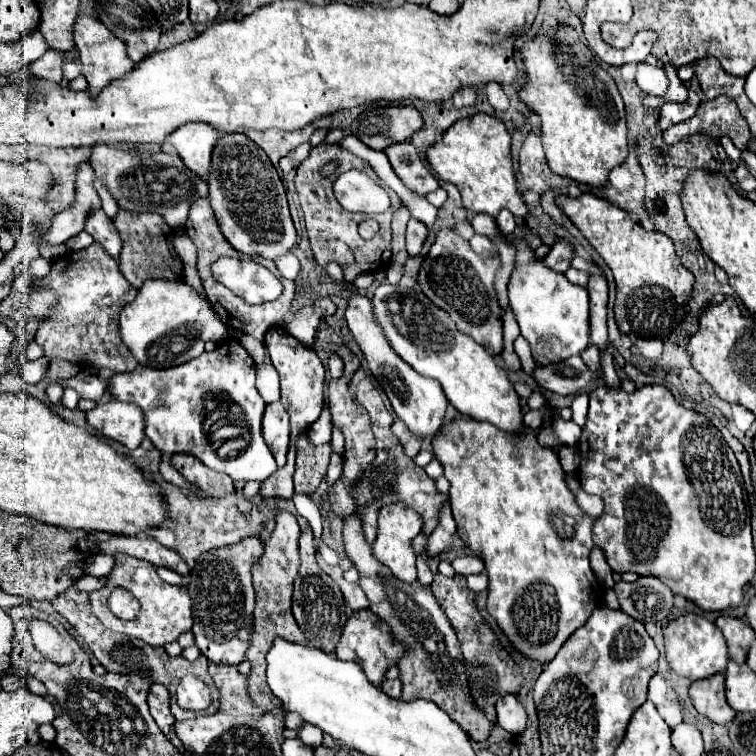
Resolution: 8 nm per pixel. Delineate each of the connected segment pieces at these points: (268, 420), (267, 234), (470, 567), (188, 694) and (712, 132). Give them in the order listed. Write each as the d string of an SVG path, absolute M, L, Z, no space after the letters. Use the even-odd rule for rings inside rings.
M272 402L266 406L262 418L262 434L278 466L284 466L288 454L288 442L290 442L290 416L282 402Z
M234 132L234 134L226 134L226 136L222 136L222 140L218 140L218 144L214 146L214 152L212 152L212 170L208 174L208 186L210 186L210 206L216 214L218 226L222 230L222 234L226 236L226 240L240 254L244 254L248 258L262 256L268 260L276 260L296 246L298 234L296 234L296 228L290 218L286 190L282 186L282 180L280 180L276 168L272 166L270 158L266 156L266 152L258 144L254 144L246 134Z
M464 556L464 558L456 558L452 562L454 570L462 576L470 576L470 574L480 574L484 570L484 564L478 556Z
M186 674L176 690L176 700L178 706L182 706L182 710L190 710L190 712L202 712L210 706L210 686L194 674Z
M726 96L714 98L710 102L702 102L692 118L668 128L662 134L662 138L666 144L678 144L687 135L698 133L706 134L711 138L728 136L732 138L734 146L740 150L748 148L748 142L752 140L748 124L740 114L740 110L736 108L736 102Z

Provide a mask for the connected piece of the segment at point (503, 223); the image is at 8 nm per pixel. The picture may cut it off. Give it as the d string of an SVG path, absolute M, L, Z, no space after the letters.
M500 212L500 214L496 216L496 224L498 224L498 228L500 228L500 234L502 234L502 236L512 234L512 232L514 232L514 228L516 228L514 216L512 216L510 212Z

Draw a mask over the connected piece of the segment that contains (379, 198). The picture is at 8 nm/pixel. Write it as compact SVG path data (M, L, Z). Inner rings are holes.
M358 170L338 176L338 180L334 182L334 194L338 202L350 212L380 214L390 208L390 198L386 190L376 190L376 186L368 186L368 176Z

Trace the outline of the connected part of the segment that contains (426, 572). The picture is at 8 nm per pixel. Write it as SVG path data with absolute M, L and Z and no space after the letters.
M422 556L418 558L416 568L418 568L418 582L422 586L430 586L432 584L432 572L430 572L430 568L428 568L428 564L426 564L426 560Z

